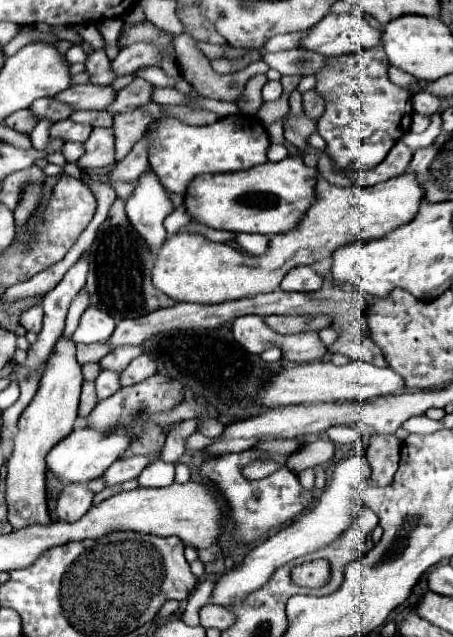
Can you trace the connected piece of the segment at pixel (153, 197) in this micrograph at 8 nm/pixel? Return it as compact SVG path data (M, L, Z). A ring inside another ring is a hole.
M146 169L136 185L132 195L126 199L126 215L132 227L148 241L150 251L156 255L158 247L166 239L166 229L162 221L174 211L174 203L164 191L152 169Z

